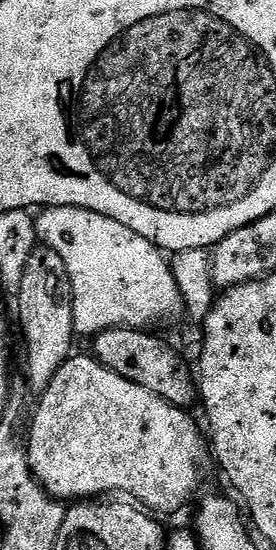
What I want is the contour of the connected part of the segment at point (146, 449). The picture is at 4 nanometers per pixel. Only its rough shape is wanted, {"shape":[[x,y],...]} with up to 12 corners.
{"shape":[[92,356],[40,391],[33,477],[65,504],[192,500],[206,439]]}

